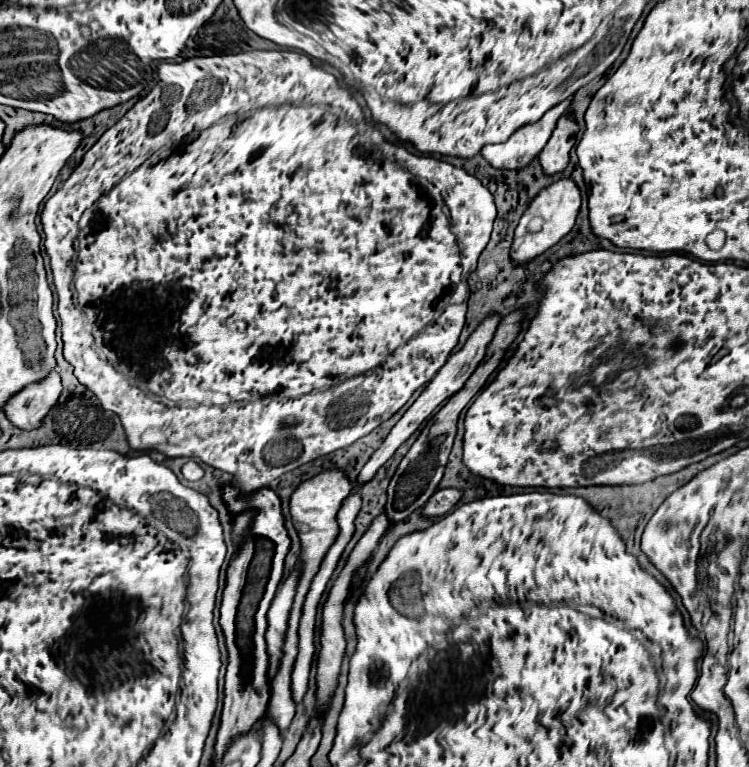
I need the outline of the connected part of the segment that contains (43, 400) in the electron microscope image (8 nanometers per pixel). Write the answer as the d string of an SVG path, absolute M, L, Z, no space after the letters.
M59 372L49 374L45 380L31 384L13 396L5 404L5 416L19 430L41 428L45 416L57 406L61 396L61 376Z

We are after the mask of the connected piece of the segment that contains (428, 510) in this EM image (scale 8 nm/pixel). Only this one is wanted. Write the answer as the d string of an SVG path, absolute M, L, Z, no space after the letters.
M447 488L447 490L437 490L423 506L421 516L423 518L437 518L437 516L445 516L453 510L453 506L457 504L457 500L461 498L461 490L455 488Z

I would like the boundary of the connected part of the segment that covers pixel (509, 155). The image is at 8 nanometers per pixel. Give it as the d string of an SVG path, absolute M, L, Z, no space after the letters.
M569 102L553 106L537 124L525 124L509 140L501 144L487 144L481 148L481 156L493 168L521 168L527 166L547 144L559 116L569 108Z

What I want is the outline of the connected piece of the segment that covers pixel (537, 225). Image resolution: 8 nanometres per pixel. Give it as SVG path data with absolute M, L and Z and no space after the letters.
M559 178L553 184L545 186L529 204L529 208L523 212L519 226L515 230L515 238L513 238L513 246L511 246L511 258L515 264L525 264L529 260L533 260L535 256L539 256L541 252L545 252L547 248L551 248L553 244L557 244L565 234L571 232L575 218L579 214L579 206L581 206L581 190L575 184L575 180L569 178Z

